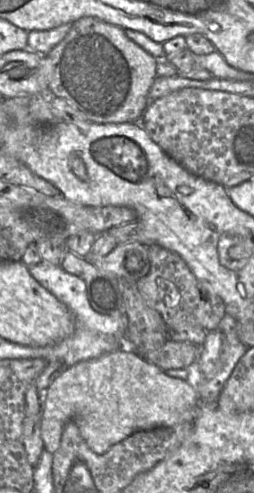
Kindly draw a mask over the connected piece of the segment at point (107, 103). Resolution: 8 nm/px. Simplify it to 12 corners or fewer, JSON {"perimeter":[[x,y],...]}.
{"perimeter":[[73,22],[47,89],[100,125],[138,122],[158,60],[125,30]]}

